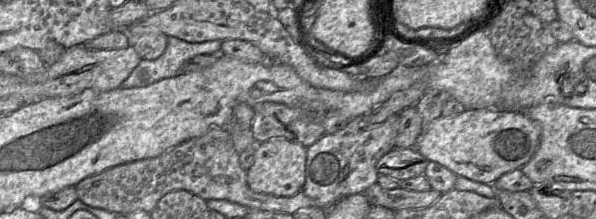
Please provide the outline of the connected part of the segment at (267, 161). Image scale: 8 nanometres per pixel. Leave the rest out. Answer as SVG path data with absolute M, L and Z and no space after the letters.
M272 138L256 144L254 162L247 170L247 183L257 193L277 197L291 197L302 190L305 183L307 148L286 138Z

